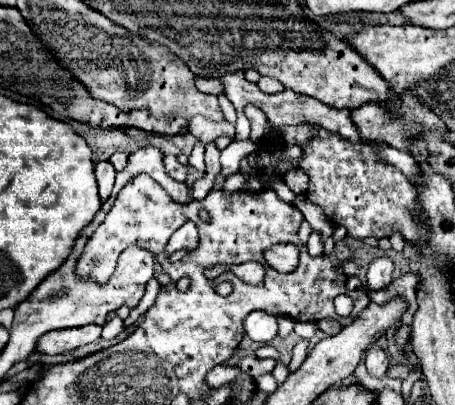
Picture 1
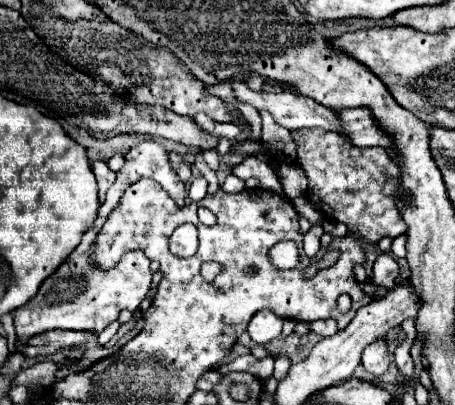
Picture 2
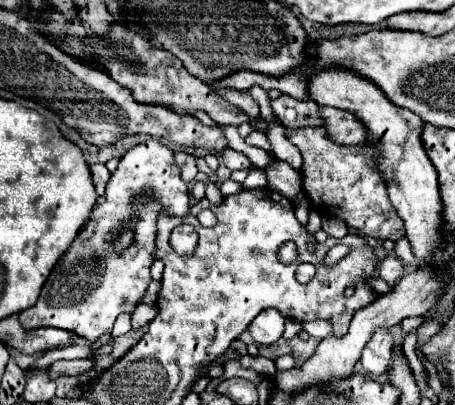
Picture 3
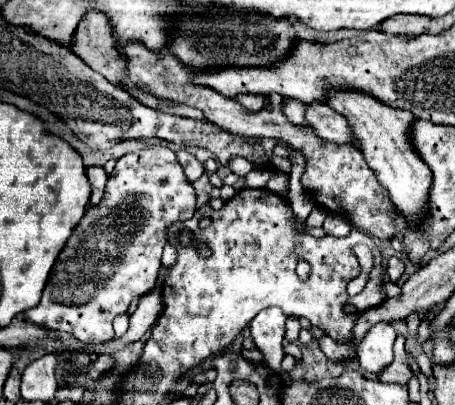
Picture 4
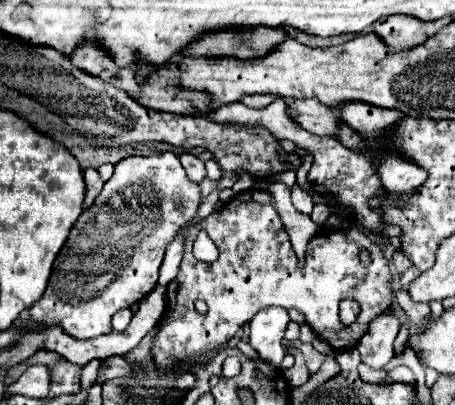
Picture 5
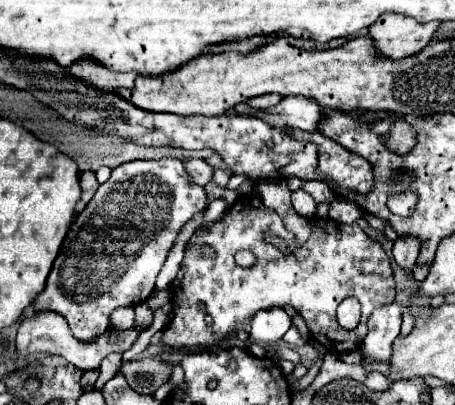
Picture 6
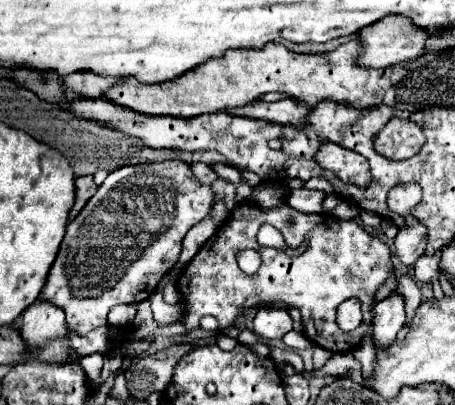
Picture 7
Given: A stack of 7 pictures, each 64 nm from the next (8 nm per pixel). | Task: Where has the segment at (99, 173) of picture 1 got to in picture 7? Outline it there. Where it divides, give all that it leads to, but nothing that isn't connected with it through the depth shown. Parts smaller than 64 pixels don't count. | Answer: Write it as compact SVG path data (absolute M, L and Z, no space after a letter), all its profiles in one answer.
M80 176L80 178L76 178L76 204L70 210L70 218L76 218L78 216L78 212L96 194L96 190L98 190L98 186L94 184L92 176Z

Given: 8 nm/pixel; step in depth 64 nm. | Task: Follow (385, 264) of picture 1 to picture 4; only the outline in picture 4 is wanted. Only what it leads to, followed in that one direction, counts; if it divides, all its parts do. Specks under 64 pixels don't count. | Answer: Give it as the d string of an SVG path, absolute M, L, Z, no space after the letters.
M392 256L392 258L388 260L388 264L386 264L386 276L388 276L392 282L396 282L402 274L404 274L404 262L402 262L398 256Z

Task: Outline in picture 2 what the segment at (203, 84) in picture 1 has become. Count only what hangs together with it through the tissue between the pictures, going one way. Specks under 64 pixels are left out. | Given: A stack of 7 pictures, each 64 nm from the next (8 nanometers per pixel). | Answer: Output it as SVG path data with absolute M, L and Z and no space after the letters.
M220 82L220 84L212 84L212 86L206 86L206 92L212 94L212 96L218 96L222 98L224 102L230 102L230 104L236 104L236 100L232 100L232 88L230 88L230 82Z

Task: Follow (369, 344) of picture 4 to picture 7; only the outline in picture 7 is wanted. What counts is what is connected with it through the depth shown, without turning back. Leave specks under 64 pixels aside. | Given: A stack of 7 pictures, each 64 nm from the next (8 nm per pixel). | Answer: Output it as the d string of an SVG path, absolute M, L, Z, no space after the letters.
M398 292L380 300L374 310L374 318L370 322L372 328L372 344L374 348L388 348L396 340L396 332L400 332L404 324L404 296Z

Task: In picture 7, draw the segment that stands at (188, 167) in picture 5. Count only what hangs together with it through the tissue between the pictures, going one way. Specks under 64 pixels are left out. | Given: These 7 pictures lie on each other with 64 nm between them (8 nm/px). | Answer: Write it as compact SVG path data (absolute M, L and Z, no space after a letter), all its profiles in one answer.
M204 162L192 164L192 166L190 166L190 170L192 170L192 174L196 176L196 180L200 180L202 184L206 184L206 180L208 180L208 174L210 174L210 172L212 172L212 176L214 176L214 178L218 178L218 176L214 174L214 170L208 170L208 164L204 164Z

